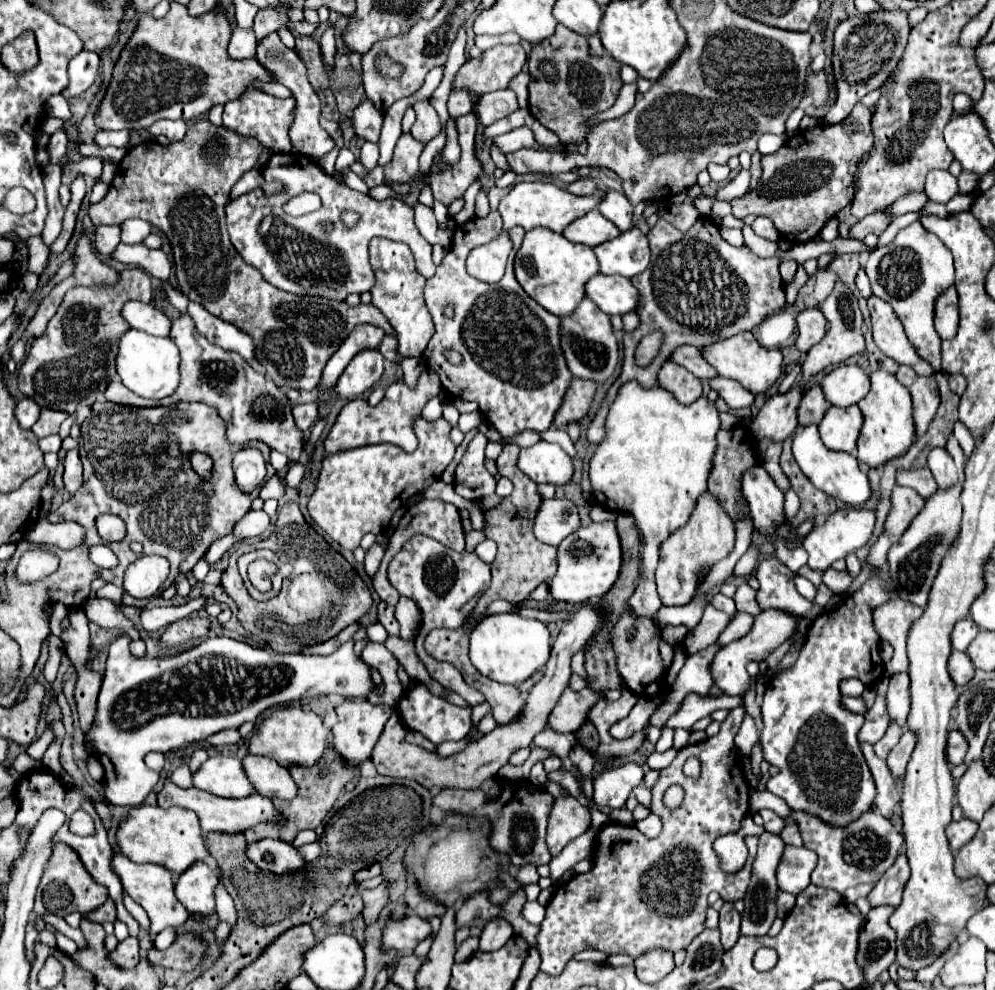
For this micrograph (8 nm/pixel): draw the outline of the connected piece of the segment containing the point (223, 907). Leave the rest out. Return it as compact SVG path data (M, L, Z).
M218 874L218 886L216 886L216 910L218 910L218 916L220 920L226 920L230 924L236 922L236 910L234 910L234 902L232 902L232 896L224 890L224 884L222 884L222 876Z

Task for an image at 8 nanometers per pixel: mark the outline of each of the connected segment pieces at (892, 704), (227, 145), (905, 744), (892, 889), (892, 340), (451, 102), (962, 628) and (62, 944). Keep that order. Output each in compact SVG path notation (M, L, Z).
M900 672L890 678L890 686L886 692L888 716L890 716L890 720L896 720L896 724L900 724L900 726L906 724L908 712L910 712L908 688L910 688L910 676L906 672Z
M196 120L188 126L186 136L180 142L172 142L168 146L148 140L128 150L128 154L118 164L118 172L114 182L110 184L108 194L92 206L90 218L96 226L100 224L116 224L120 226L126 218L142 218L154 226L158 226L170 240L176 262L176 278L178 288L194 302L204 306L210 314L222 318L224 322L234 324L242 332L248 332L254 340L256 360L264 366L266 376L280 388L294 390L314 390L320 382L320 372L324 364L340 348L348 332L358 324L376 324L384 332L392 332L392 326L376 310L372 304L350 306L346 302L336 302L320 296L296 296L284 290L274 288L264 282L256 268L248 266L242 256L234 250L228 240L226 222L224 222L224 206L230 200L232 186L240 180L240 176L254 168L258 154L262 152L262 144L252 140L250 136L240 136L224 126L214 126L210 120Z
M904 728L900 742L892 748L890 756L888 756L888 768L892 770L894 778L904 774L904 768L908 764L908 756L912 756L912 748L916 746L916 736L912 736L912 732L908 732L908 728Z
M900 854L896 858L896 862L892 864L892 868L888 868L888 872L884 872L884 876L874 884L872 892L866 896L870 906L892 906L898 908L900 900L902 900L902 890L906 886L910 878L910 868L906 862L906 856Z
M870 296L868 310L870 310L870 318L872 318L874 342L878 344L878 348L886 356L896 360L898 364L912 366L918 376L934 376L932 366L926 360L922 360L916 354L916 350L912 348L912 344L908 342L908 338L902 330L902 324L896 318L892 306L876 296Z
M454 90L448 98L448 112L452 118L458 118L458 116L464 116L472 110L472 102L470 102L470 96L466 90Z
M972 618L960 620L960 622L954 626L952 636L950 636L952 648L954 648L954 650L966 650L968 644L976 638L976 634L978 634L978 628L976 628L976 624L974 624Z
M54 932L54 936L56 936L56 942L58 942L58 950L60 952L64 952L64 954L72 954L72 952L76 952L76 942L74 940L70 940L68 936L64 936L62 932Z

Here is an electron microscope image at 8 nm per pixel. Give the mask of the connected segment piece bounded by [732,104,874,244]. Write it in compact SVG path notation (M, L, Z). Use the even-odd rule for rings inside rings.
M856 104L852 114L844 122L834 126L822 124L822 126L816 126L814 130L804 130L792 136L790 142L784 144L776 154L762 156L760 160L762 176L758 180L758 186L752 192L748 192L744 198L738 198L736 202L732 202L732 214L736 218L744 218L748 214L768 216L774 222L780 236L794 244L806 242L808 238L810 240L816 238L818 232L824 228L824 224L832 220L844 206L848 206L854 196L854 172L858 168L858 162L872 148L872 142L874 142L870 132L870 116L872 116L870 108Z

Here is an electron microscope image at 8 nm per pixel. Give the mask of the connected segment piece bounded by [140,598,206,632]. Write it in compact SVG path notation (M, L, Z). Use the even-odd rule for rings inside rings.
M196 598L192 602L188 602L186 606L174 608L174 606L146 606L140 610L140 626L146 632L156 632L162 626L168 626L172 622L176 622L178 618L190 616L192 612L200 610L204 606L206 598Z

